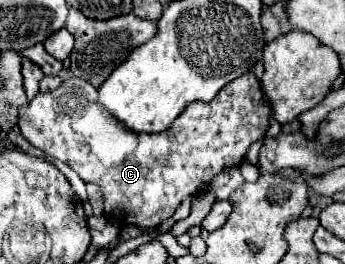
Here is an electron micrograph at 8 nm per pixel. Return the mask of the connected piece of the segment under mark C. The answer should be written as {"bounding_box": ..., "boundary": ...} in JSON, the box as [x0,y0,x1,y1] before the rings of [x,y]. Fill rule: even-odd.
{"bounding_box":[19,73,269,227],"boundary":[[[243,73],[225,85],[217,97],[209,103],[191,103],[167,131],[161,133],[133,133],[121,121],[117,121],[97,99],[97,89],[89,81],[77,77],[65,79],[51,93],[37,93],[33,101],[21,107],[19,129],[21,135],[47,155],[67,163],[83,181],[97,183],[103,191],[105,217],[123,221],[123,225],[157,227],[161,221],[169,219],[185,197],[193,197],[197,191],[207,191],[217,173],[239,165],[249,145],[261,139],[269,127],[269,107],[261,101],[263,93],[259,81],[253,73]]]}

